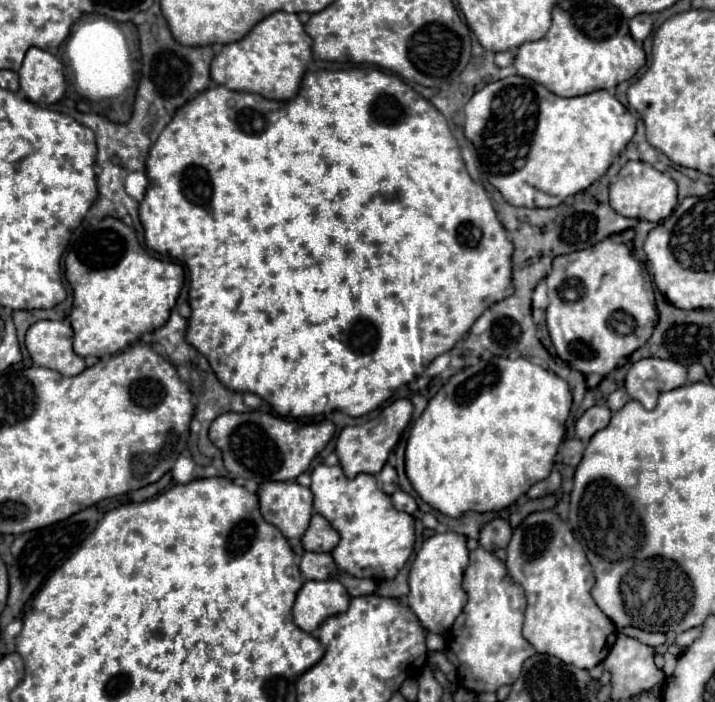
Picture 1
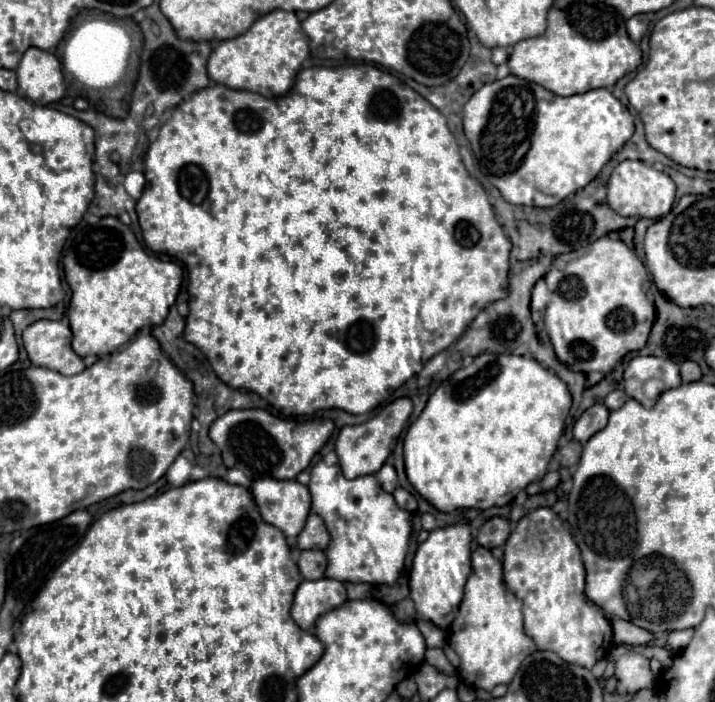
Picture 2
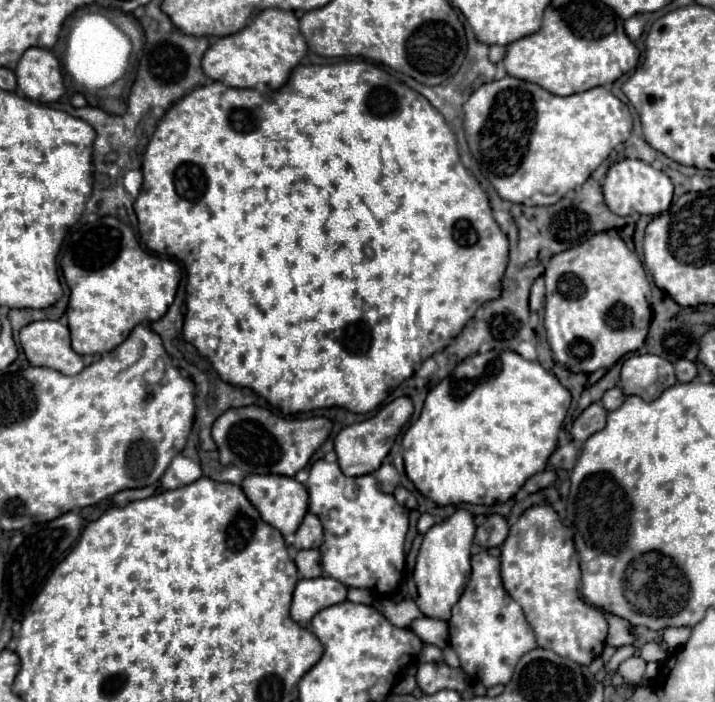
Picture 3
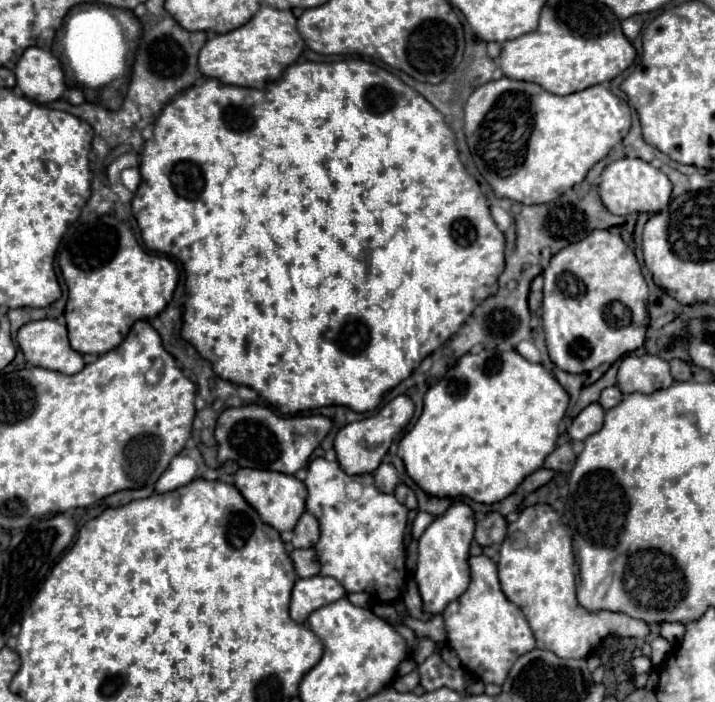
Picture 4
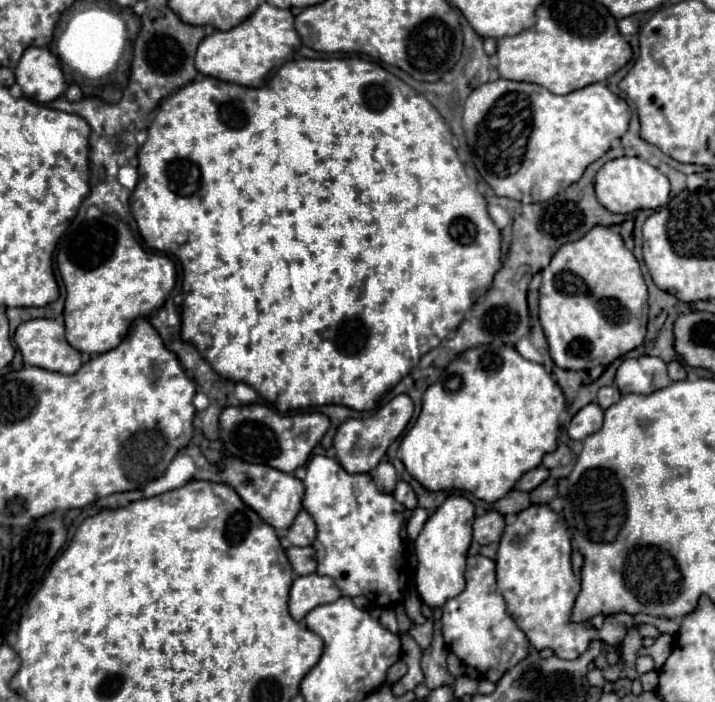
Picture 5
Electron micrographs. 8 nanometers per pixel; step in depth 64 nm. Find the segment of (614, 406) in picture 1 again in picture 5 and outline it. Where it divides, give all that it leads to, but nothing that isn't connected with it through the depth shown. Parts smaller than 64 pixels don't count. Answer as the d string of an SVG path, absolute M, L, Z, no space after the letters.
M606 386L606 388L600 388L600 392L598 392L598 404L604 410L610 408L612 404L616 404L620 398L622 398L622 394L616 386Z

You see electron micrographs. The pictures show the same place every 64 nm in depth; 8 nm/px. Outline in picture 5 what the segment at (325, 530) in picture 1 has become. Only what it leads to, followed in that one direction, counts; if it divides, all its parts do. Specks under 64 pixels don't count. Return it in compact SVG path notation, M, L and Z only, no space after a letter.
M306 510L296 516L294 524L288 530L288 540L294 546L312 546L312 542L316 540L316 524Z

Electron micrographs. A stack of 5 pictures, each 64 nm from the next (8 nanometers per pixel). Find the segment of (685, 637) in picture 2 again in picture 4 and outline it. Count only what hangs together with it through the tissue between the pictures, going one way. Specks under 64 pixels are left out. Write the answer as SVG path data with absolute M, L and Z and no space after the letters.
M664 622L664 624L660 624L660 634L672 644L680 643L685 634L685 626L679 622Z

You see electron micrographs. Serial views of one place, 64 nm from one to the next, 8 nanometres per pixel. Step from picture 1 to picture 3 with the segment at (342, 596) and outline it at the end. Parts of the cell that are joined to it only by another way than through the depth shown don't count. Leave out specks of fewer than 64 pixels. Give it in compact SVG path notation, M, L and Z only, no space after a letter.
M320 576L320 578L300 580L294 590L290 616L294 622L306 628L320 610L344 602L346 592L348 592L346 586L334 578Z

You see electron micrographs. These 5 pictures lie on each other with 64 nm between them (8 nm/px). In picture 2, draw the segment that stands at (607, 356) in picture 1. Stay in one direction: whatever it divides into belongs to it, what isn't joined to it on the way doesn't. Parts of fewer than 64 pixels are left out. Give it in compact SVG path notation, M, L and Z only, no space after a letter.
M604 236L576 252L556 256L544 280L552 298L544 316L546 332L558 360L568 368L584 374L610 372L628 352L646 346L656 320L648 272L622 240Z

